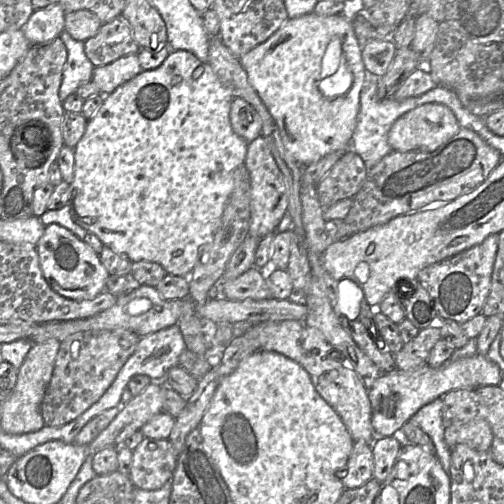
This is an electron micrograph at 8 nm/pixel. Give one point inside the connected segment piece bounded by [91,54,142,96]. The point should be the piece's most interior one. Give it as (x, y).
(107, 78)

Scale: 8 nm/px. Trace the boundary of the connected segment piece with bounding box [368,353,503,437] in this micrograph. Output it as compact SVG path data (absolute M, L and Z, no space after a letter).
M476 353L471 357L448 361L439 368L424 365L413 371L394 369L382 373L368 390L372 408L372 427L376 437L398 436L403 425L423 406L443 397L451 390L475 389L499 385L503 379L499 366L485 355Z

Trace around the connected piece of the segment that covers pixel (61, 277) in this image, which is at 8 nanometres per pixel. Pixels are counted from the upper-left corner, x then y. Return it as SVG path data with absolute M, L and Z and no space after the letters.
M56 223L45 226L36 250L43 276L58 294L81 301L93 299L105 290L109 273L101 263L99 255L68 229Z

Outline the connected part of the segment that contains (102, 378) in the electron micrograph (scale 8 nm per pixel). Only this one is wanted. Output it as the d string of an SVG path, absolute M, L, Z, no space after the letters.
M114 330L77 332L60 344L51 380L41 403L46 426L63 426L97 402L135 351L140 337L134 332Z

